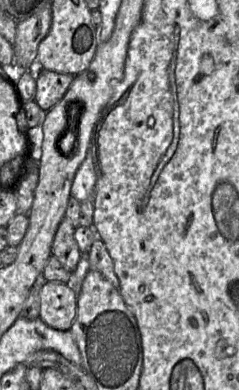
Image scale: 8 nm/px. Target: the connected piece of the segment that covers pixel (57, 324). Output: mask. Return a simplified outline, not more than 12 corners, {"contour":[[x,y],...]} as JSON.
{"contour":[[67,283],[40,288],[39,318],[69,330],[77,297]]}

